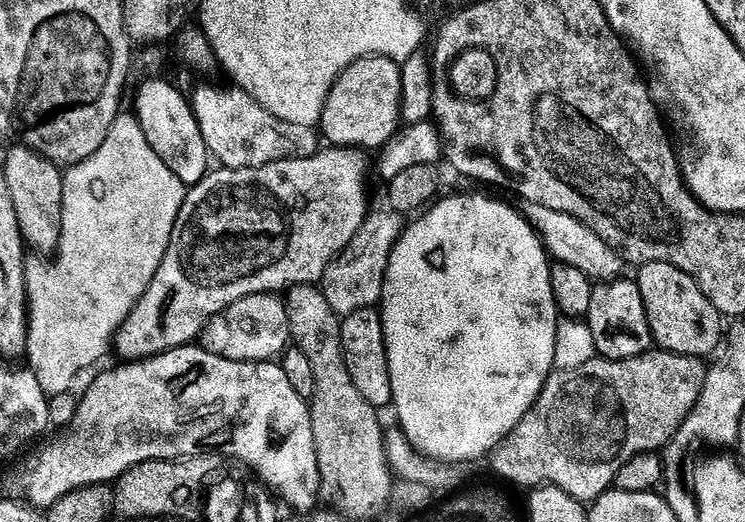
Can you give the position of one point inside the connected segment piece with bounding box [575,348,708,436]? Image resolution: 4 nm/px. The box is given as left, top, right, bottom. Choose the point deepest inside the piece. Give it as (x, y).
(657, 381)

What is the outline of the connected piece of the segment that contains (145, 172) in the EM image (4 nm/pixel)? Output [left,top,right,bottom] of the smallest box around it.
[26,114,186,398]

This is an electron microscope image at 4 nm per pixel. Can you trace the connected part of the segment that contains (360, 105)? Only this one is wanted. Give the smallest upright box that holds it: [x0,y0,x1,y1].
[318,59,401,150]

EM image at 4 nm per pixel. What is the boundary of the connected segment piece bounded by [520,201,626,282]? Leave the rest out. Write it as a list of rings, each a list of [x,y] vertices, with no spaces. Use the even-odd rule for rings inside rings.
[[[528,201],[521,203],[520,211],[535,229],[544,243],[545,251],[555,263],[572,266],[574,270],[580,270],[593,282],[615,281],[625,275],[626,264],[621,256],[609,244],[604,243],[602,238],[598,238],[597,234],[587,227],[585,221],[574,218],[573,213],[563,209],[550,210],[540,203]]]

